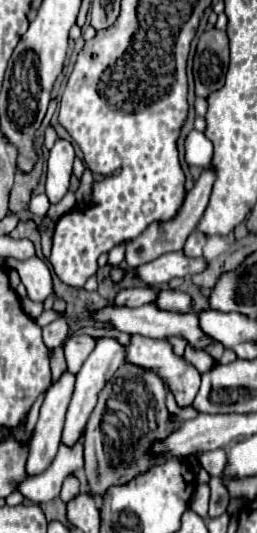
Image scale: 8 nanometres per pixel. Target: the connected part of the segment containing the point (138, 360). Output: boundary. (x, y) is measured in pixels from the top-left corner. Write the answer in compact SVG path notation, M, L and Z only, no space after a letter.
M131 335L131 341L125 345L125 361L131 365L137 365L141 369L153 371L165 383L165 387L175 395L175 399L181 407L191 405L191 401L195 399L195 393L199 391L199 381L201 381L199 371L191 363L187 363L183 357L175 355L173 345L167 339L151 339L151 337L143 337L143 335Z

